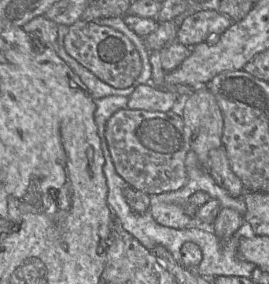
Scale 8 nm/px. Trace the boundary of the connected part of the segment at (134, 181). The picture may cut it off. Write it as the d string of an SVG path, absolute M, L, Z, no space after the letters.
M179 106L167 112L121 109L108 120L105 138L117 173L133 188L148 195L181 189L187 182L185 159L190 142Z

